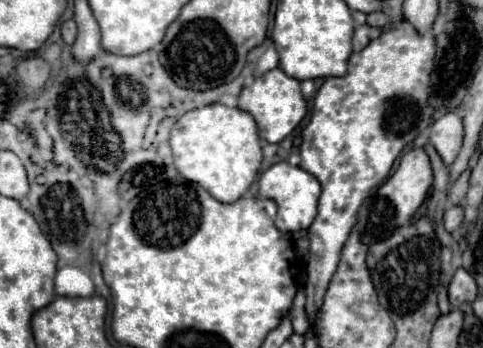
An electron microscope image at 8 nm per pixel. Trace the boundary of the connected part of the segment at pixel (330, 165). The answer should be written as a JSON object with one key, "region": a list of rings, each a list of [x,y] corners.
{"region":[[[401,21],[395,27],[385,29],[377,39],[369,41],[365,49],[353,53],[349,57],[349,71],[343,77],[327,77],[321,85],[315,105],[311,111],[311,119],[303,129],[301,151],[301,167],[313,173],[323,193],[319,197],[319,213],[309,227],[309,263],[307,263],[307,317],[309,323],[315,323],[315,313],[319,311],[327,285],[335,273],[339,263],[341,249],[357,223],[357,215],[361,203],[369,197],[371,189],[389,177],[389,171],[399,157],[401,149],[413,141],[421,131],[425,131],[433,123],[435,107],[429,103],[429,87],[431,73],[435,67],[435,39],[431,33],[419,33],[409,21]]]}

